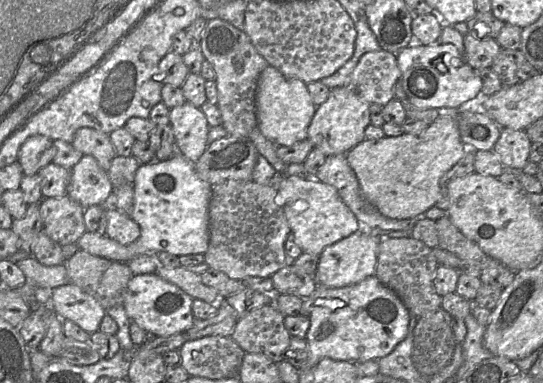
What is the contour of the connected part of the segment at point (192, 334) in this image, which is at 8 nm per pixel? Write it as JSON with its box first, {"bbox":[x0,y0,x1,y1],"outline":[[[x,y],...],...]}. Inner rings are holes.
{"bbox":[184,298,239,341],"outline":[[[221,298],[217,305],[218,312],[214,316],[205,320],[195,319],[192,327],[184,333],[187,341],[207,336],[231,336],[239,318],[225,298]]]}

